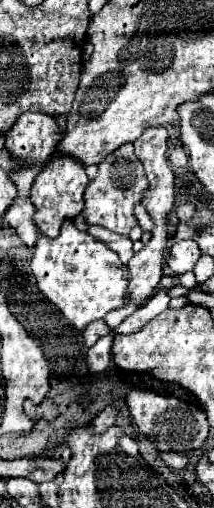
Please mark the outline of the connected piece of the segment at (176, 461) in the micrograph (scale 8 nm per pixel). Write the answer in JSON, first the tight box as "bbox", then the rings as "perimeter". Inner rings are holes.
{"bbox":[161,453,189,469],"perimeter":[[[161,453],[161,459],[165,461],[165,465],[169,465],[173,469],[187,469],[189,467],[189,459],[181,453]]]}

